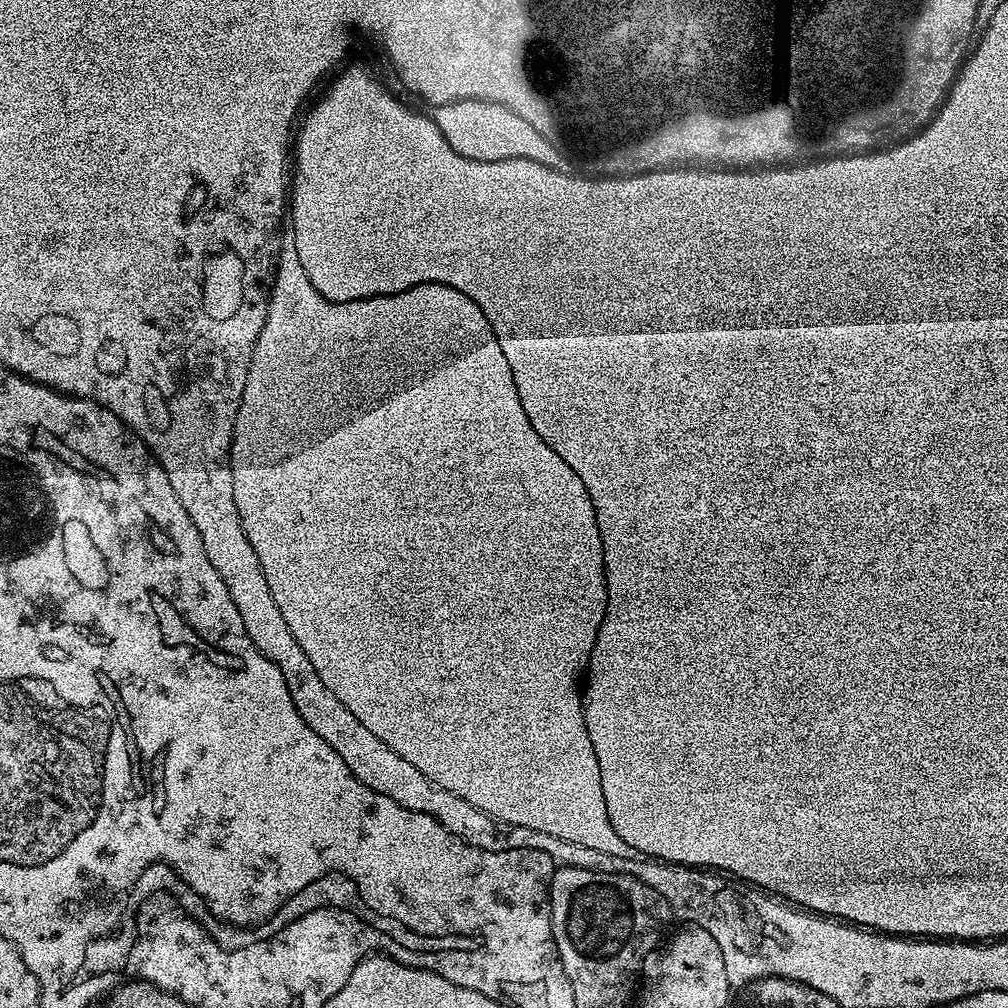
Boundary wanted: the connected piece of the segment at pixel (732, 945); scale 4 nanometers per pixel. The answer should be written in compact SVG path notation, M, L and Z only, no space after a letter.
M640 858L640 872L635 872L633 877L658 890L658 894L662 894L662 898L666 898L666 902L672 905L679 919L681 916L684 922L702 926L702 930L710 933L714 942L718 942L718 950L722 950L722 962L726 962L729 985L747 985L753 978L769 975L765 968L758 966L756 944L748 944L748 936L716 936L716 928L708 928L708 896L724 896L724 880L715 880L714 874L703 873L698 866L657 862L651 858Z

